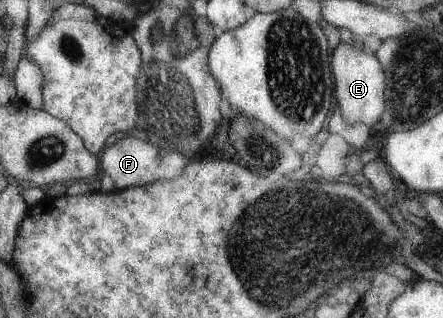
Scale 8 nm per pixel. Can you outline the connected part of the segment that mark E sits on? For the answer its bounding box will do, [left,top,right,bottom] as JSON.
[331,42,386,127]

